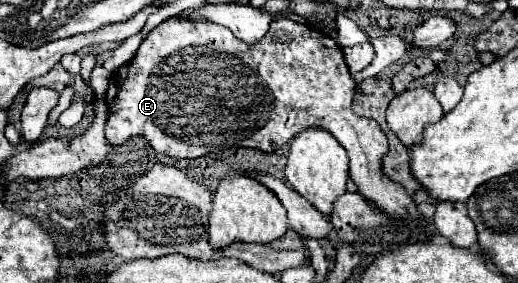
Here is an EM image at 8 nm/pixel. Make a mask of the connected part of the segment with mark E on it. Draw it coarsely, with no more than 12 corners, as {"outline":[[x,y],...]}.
{"outline":[[170,17],[110,73],[108,141],[266,153],[318,127],[400,219],[388,141],[340,45]]}

